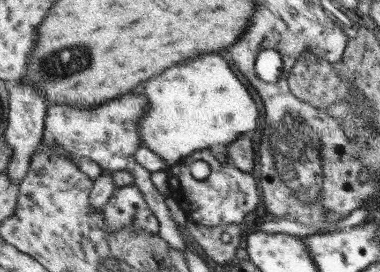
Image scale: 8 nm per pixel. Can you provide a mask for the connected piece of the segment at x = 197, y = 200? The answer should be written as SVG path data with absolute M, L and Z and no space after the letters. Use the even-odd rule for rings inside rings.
M218 149L197 150L187 158L169 168L168 184L171 196L180 204L181 208L193 222L207 227L241 224L249 214L257 210L263 203L259 194L257 180L251 173L241 170L233 161L229 163L217 160ZM197 160L204 160L210 165L210 174L206 179L193 178L189 166Z

